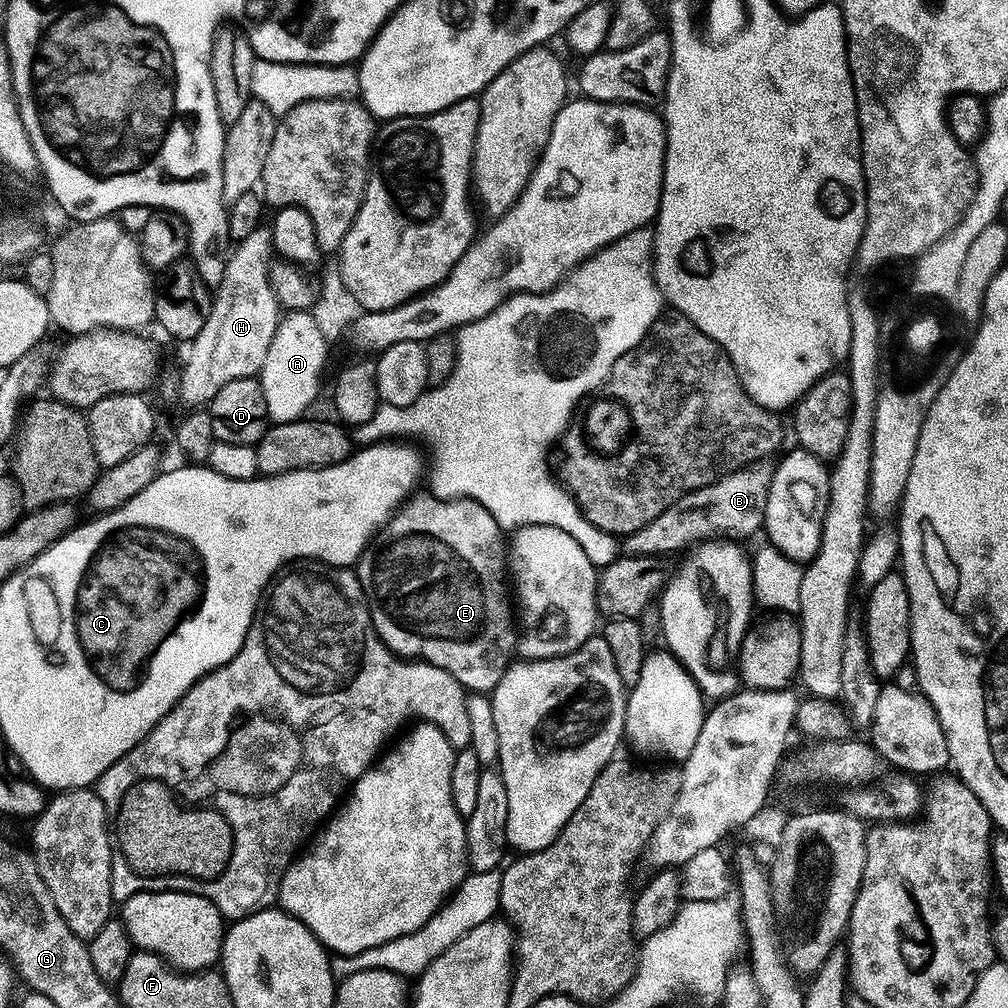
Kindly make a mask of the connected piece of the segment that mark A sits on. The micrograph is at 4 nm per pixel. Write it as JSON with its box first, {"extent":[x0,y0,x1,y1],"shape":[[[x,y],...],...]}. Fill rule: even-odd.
{"extent":[258,311,330,424],"shape":[[[311,311],[289,312],[280,319],[274,340],[266,352],[266,359],[258,373],[265,395],[267,414],[272,424],[300,420],[320,390],[320,378],[326,366],[330,342],[318,329]]]}

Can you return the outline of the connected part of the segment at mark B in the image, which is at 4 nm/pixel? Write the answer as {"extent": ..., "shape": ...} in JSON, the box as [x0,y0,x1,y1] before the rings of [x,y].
{"extent":[623,459,773,558],"shape":[[[771,459],[757,460],[747,468],[739,468],[737,472],[721,476],[712,484],[687,492],[678,498],[678,502],[662,510],[654,522],[646,522],[646,526],[623,537],[623,551],[633,556],[664,558],[667,552],[683,553],[705,540],[740,538],[736,536],[748,536],[756,531],[759,533],[764,523],[764,507],[773,471]]]}

